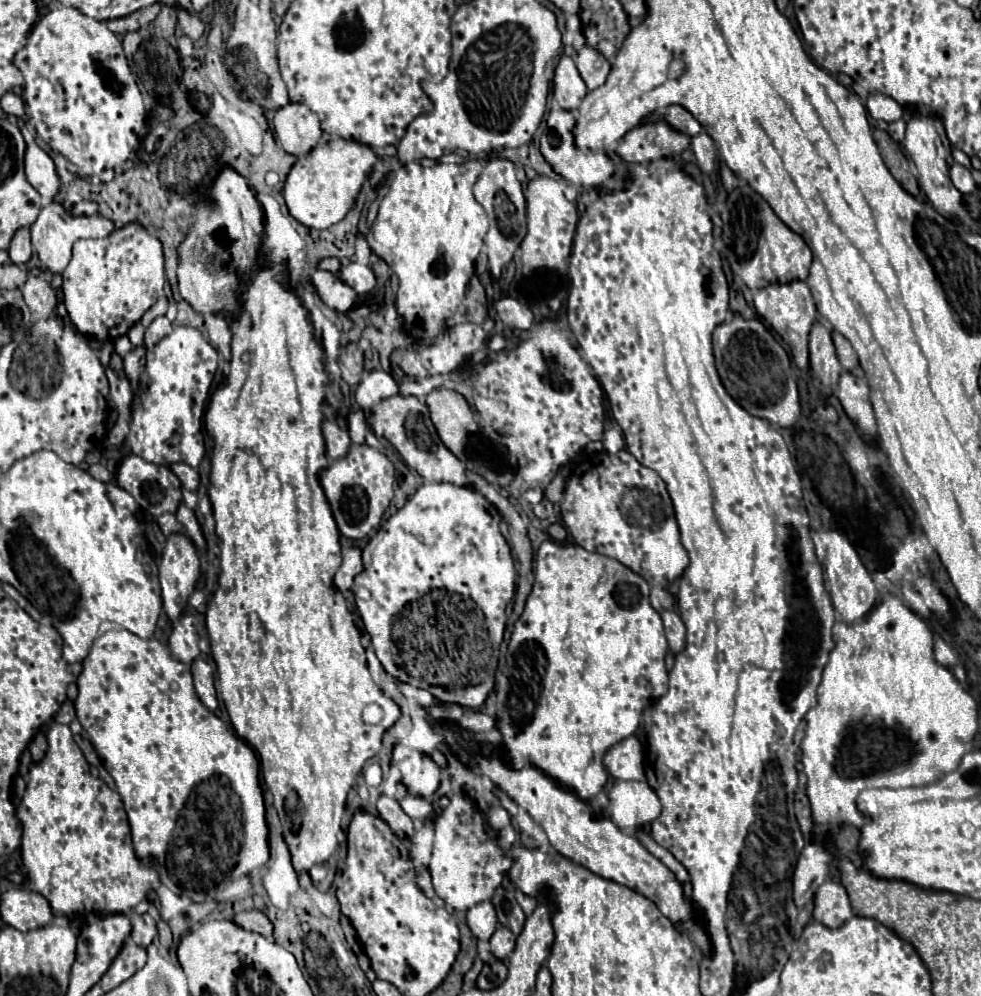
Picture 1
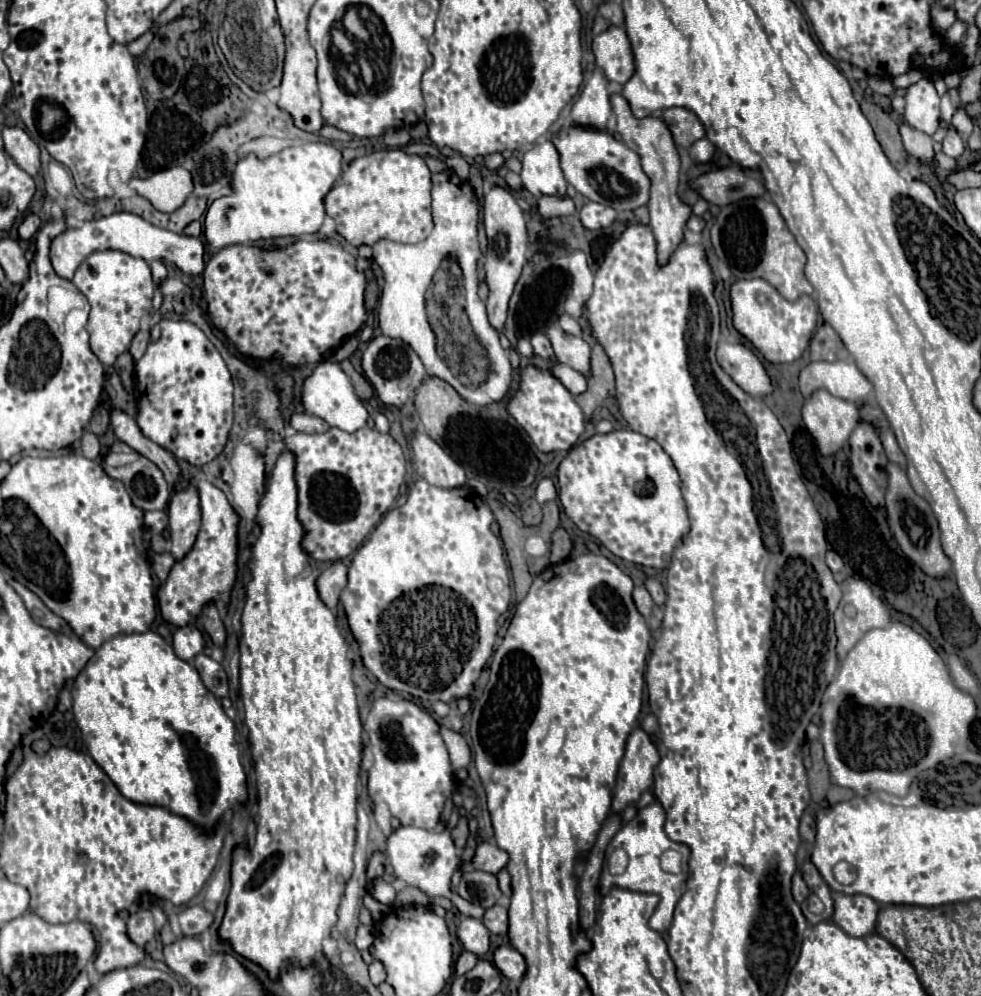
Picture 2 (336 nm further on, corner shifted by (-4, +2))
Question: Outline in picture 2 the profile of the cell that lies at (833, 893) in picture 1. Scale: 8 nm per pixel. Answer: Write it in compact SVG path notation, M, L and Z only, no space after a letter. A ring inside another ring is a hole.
M833 893L835 913L833 923L853 937L863 937L875 931L879 905L867 895Z

